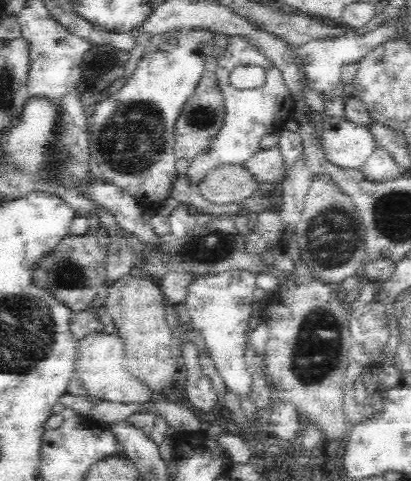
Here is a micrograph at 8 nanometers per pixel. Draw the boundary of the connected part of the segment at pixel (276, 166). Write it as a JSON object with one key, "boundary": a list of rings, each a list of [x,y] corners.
{"boundary":[[[277,148],[260,150],[249,157],[242,166],[254,178],[256,183],[272,184],[284,179],[282,156]]]}

